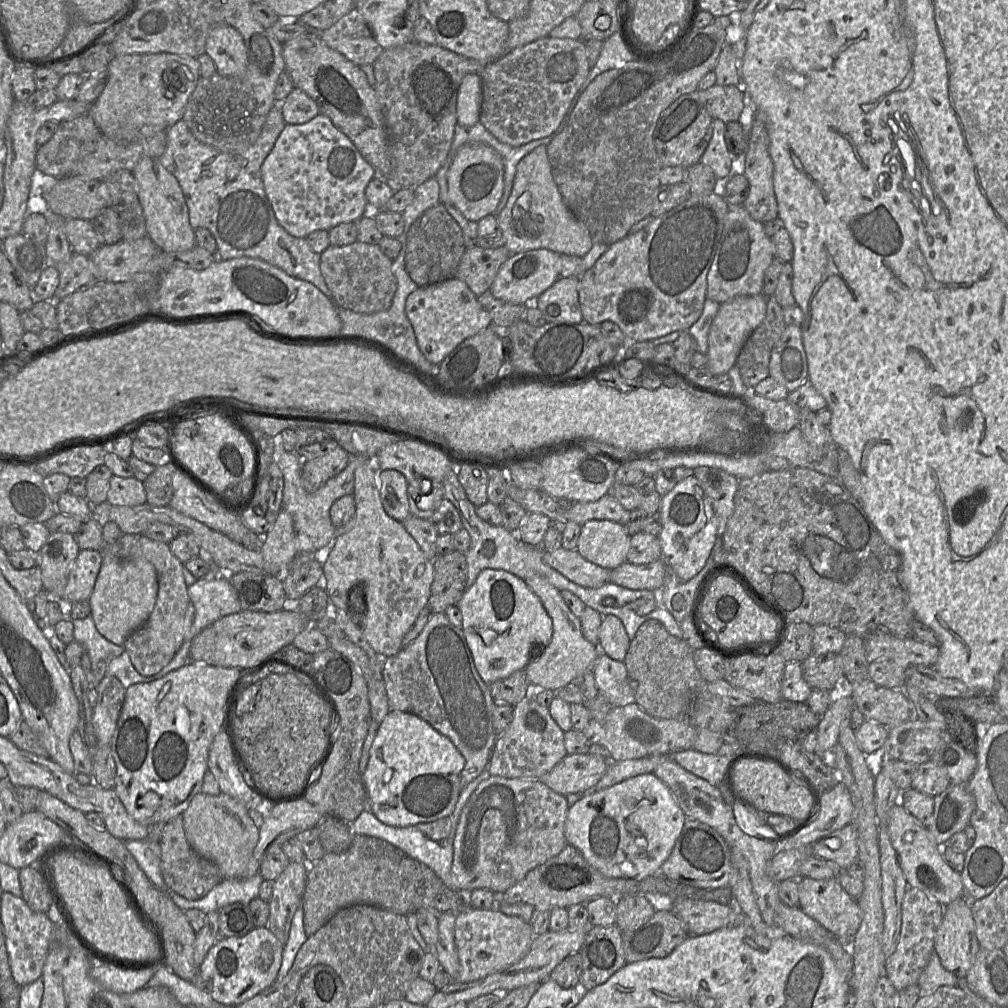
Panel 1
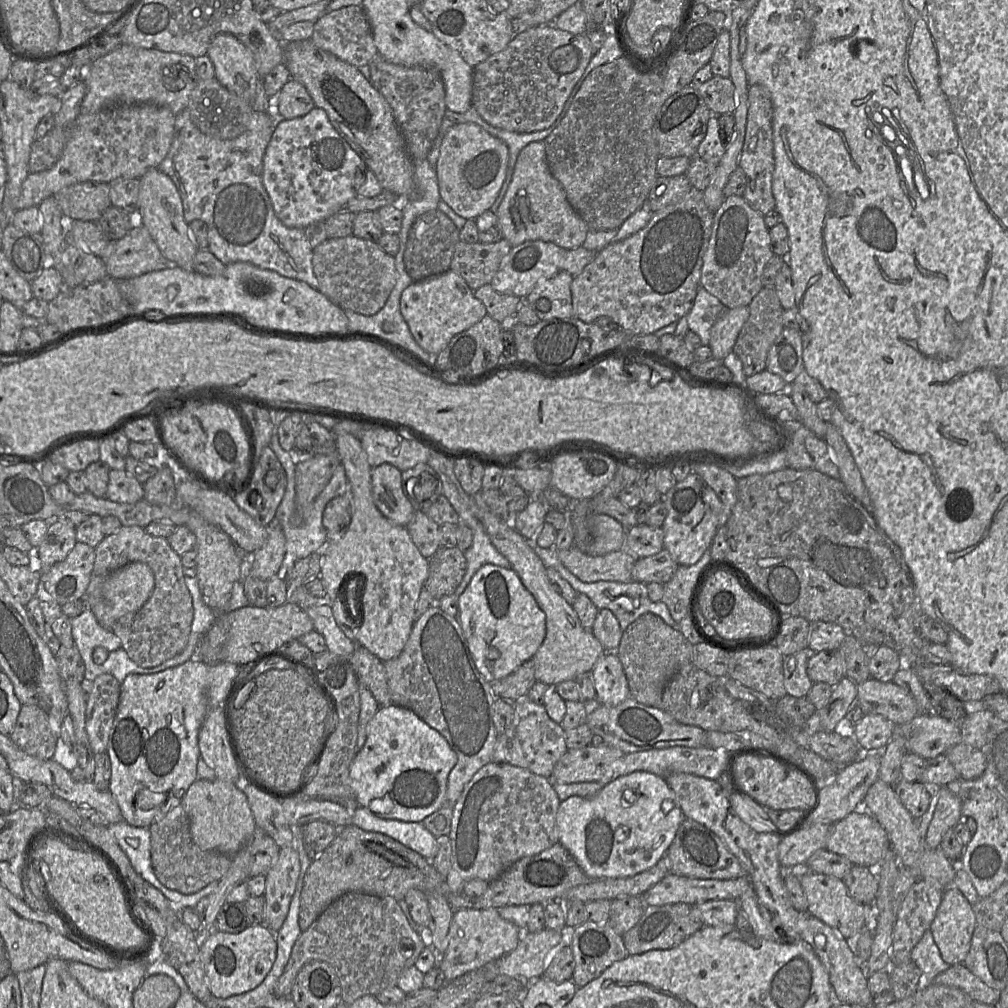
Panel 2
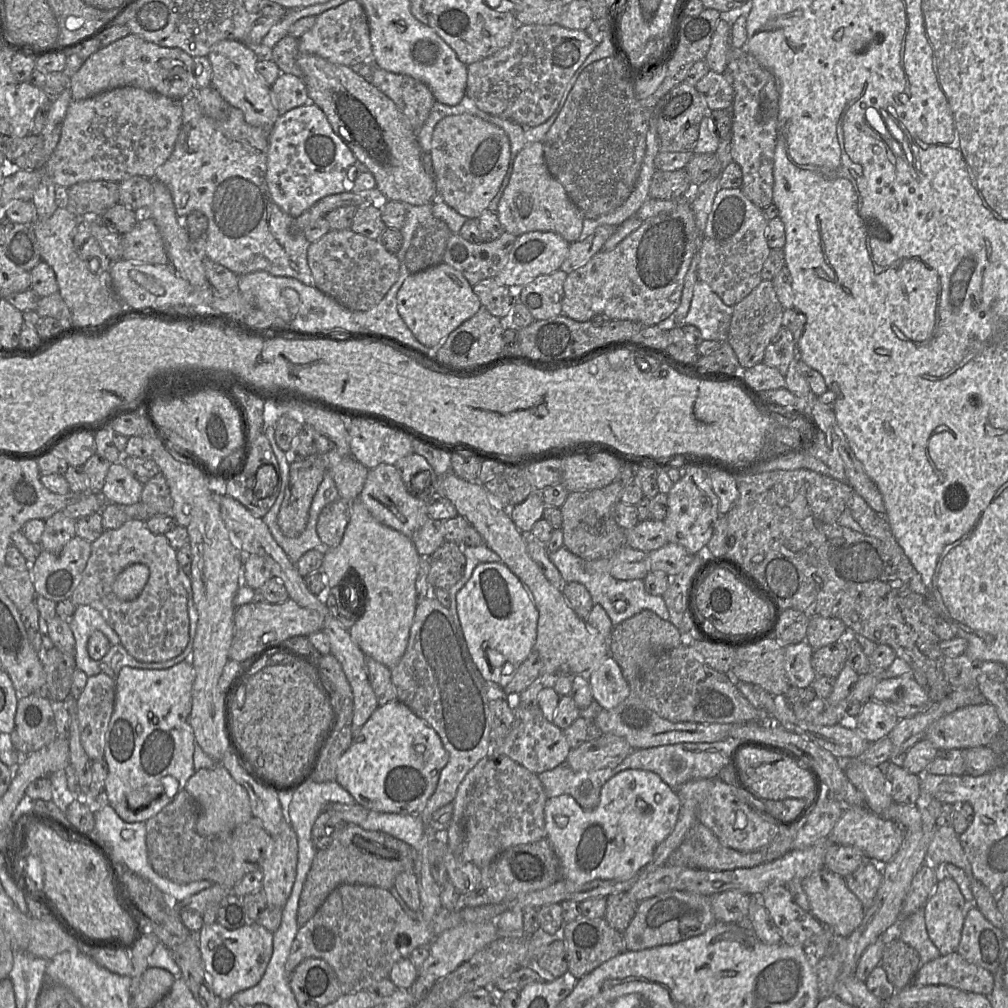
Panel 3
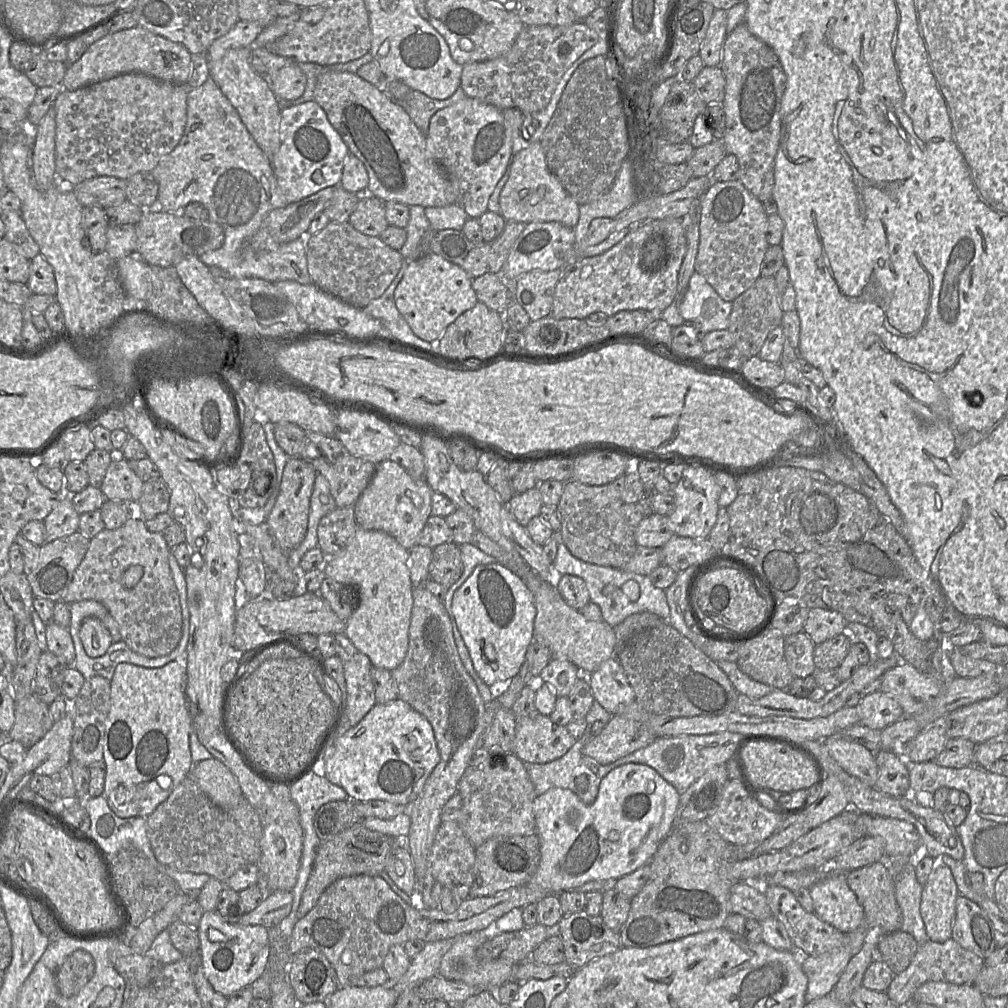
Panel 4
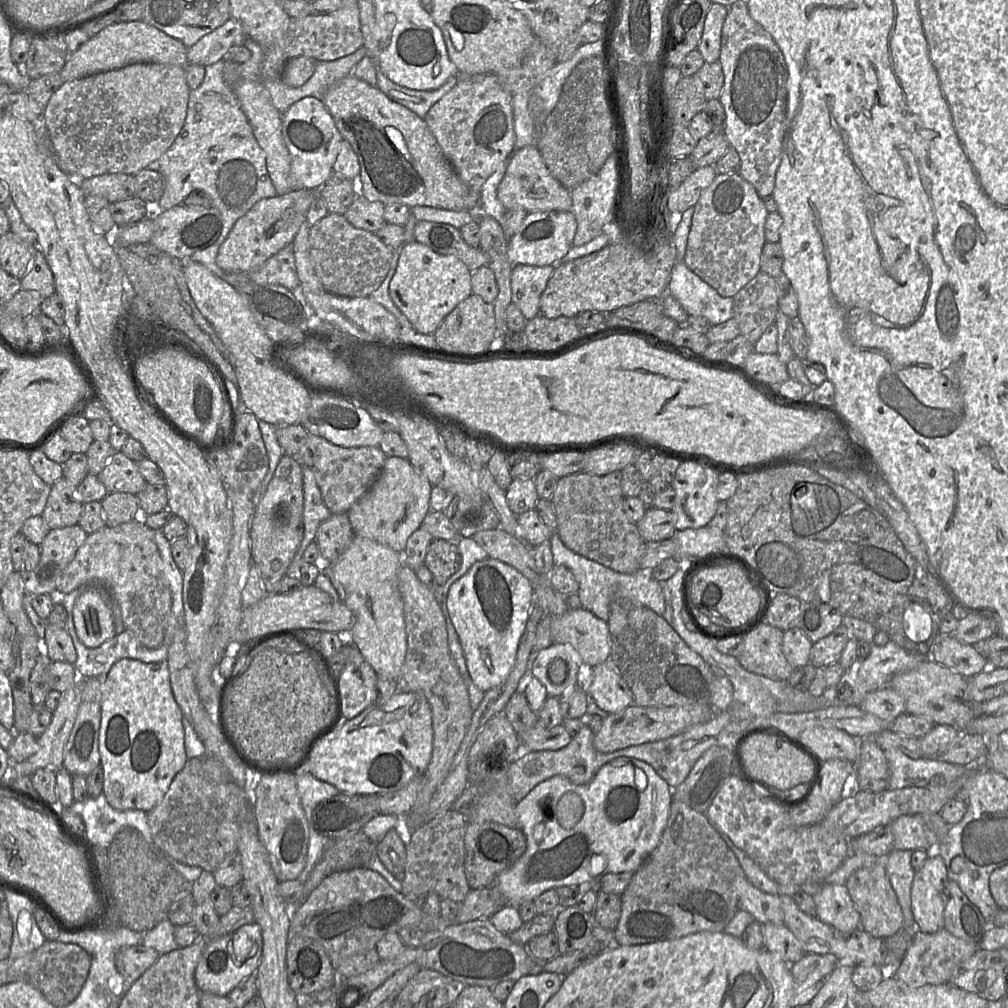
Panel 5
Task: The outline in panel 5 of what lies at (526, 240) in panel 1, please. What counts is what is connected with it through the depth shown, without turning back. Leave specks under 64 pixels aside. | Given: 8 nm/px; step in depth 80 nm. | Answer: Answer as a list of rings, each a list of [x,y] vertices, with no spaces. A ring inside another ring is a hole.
[[[535,144],[523,147],[511,158],[505,175],[498,186],[497,197],[506,210],[525,209],[528,213],[571,211],[572,207],[570,190],[551,175]]]

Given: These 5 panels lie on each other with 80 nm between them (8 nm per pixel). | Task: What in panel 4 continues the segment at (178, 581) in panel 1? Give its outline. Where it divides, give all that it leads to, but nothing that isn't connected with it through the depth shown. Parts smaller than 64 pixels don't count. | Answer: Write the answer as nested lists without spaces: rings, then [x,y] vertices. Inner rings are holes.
[[[129,519],[117,529],[104,528],[90,539],[85,557],[75,570],[67,594],[62,601],[74,603],[94,600],[101,603],[117,622],[122,640],[131,650],[149,658],[166,656],[177,647],[182,636],[180,598],[169,566],[171,553],[163,534],[149,531],[144,520]],[[133,565],[142,566],[144,573],[137,585],[128,589],[122,584],[122,576]]]

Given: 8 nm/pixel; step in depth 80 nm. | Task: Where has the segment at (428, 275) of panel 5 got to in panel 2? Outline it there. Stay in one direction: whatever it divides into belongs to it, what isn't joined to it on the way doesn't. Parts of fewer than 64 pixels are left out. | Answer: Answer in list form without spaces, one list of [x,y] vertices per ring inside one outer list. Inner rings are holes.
[[[451,269],[405,288],[400,297],[400,311],[418,345],[433,354],[440,353],[453,336],[487,315],[484,304],[474,296],[474,291]]]

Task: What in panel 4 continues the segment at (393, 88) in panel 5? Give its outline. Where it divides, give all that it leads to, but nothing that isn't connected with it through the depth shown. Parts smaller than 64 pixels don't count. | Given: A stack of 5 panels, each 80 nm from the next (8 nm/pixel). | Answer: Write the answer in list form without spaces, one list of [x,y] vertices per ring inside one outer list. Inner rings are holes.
[[[459,87],[449,98],[433,99],[419,91],[411,91],[403,100],[395,101],[409,114],[416,126],[427,135],[431,117],[440,109],[448,107],[467,97]]]

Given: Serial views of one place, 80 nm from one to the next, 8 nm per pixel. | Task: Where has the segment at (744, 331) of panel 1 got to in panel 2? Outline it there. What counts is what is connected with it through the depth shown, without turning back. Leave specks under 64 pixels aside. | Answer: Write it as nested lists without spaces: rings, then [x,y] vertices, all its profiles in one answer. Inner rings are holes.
[[[748,306],[727,309],[710,330],[709,347],[712,357],[718,360],[732,352],[736,339],[749,317]]]

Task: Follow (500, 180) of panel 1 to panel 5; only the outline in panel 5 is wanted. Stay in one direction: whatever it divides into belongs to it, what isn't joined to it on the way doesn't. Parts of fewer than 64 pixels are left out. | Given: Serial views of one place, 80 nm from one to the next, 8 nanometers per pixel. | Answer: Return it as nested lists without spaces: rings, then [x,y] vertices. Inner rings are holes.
[[[478,74],[460,79],[429,109],[425,121],[460,179],[475,192],[481,192],[485,181],[508,157],[514,146],[512,95],[503,88],[496,74]]]

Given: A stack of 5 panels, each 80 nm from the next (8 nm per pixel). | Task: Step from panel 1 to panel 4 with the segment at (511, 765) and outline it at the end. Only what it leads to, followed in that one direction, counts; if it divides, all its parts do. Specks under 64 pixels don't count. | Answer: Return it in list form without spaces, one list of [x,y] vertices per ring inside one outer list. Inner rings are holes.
[[[540,714],[516,717],[512,753],[525,764],[545,764],[562,757],[574,744],[566,726],[554,724],[548,716]]]

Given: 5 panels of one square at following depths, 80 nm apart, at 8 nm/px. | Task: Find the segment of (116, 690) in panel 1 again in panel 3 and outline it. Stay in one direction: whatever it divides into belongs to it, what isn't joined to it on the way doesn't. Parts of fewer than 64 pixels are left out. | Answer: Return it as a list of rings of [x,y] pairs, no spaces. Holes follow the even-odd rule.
[[[100,673],[88,677],[83,692],[75,701],[81,745],[93,761],[104,758],[105,735],[114,710],[115,690],[115,681],[106,674]]]

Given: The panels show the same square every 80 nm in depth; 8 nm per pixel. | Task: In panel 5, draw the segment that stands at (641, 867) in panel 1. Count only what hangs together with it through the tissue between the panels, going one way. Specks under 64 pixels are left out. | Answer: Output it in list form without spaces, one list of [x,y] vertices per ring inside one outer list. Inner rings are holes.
[[[618,757],[603,765],[592,781],[576,785],[561,775],[555,775],[537,784],[525,797],[516,803],[515,812],[518,829],[526,838],[525,852],[508,868],[500,872],[491,887],[496,888],[505,898],[507,905],[520,906],[533,901],[549,889],[578,885],[588,887],[592,881],[607,873],[635,873],[646,858],[658,846],[666,827],[673,789],[658,775],[648,763],[630,757]],[[567,792],[580,796],[584,813],[572,827],[565,828],[552,815],[549,807],[554,807]]]

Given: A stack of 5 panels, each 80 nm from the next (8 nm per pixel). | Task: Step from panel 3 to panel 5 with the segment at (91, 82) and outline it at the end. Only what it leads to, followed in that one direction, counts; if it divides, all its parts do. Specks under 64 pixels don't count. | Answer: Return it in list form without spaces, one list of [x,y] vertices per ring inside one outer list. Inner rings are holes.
[[[143,20],[115,23],[90,37],[76,52],[70,54],[60,75],[64,83],[135,63],[169,64],[186,69],[187,49],[181,41]]]

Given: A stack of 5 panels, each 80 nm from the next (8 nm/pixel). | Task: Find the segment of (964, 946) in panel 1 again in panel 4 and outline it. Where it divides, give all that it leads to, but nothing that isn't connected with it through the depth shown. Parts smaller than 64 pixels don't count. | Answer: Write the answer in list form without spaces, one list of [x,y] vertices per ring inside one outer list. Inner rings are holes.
[[[937,862],[921,894],[920,913],[929,940],[942,943],[952,938],[959,895],[950,869]]]

